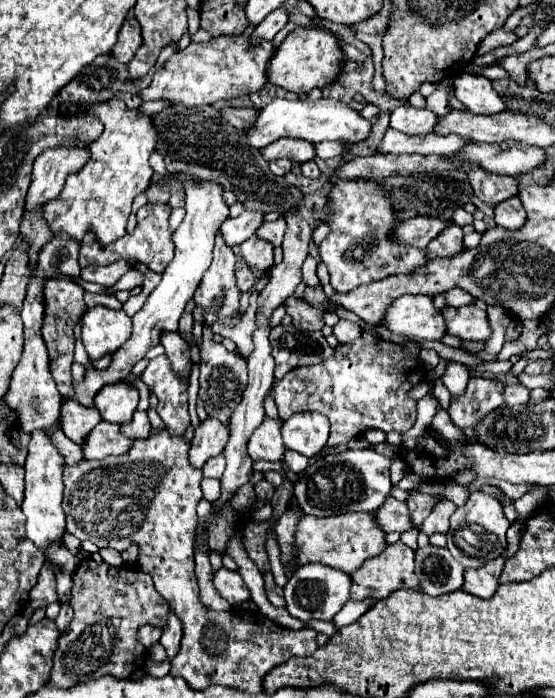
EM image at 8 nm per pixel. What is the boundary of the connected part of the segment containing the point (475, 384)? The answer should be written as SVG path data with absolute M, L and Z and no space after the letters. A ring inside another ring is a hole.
M470 377L462 395L450 397L450 419L462 429L474 429L488 413L502 405L502 383L494 379Z

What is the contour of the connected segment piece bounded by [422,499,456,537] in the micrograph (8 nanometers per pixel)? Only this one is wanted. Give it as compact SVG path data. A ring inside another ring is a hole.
M442 499L434 505L434 511L428 515L428 519L422 525L422 531L430 537L434 533L446 533L448 531L448 519L456 511L456 505L448 499Z

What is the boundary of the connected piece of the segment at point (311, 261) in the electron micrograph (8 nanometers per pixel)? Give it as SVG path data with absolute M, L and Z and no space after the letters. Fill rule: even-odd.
M306 257L306 261L304 261L304 265L302 265L302 281L306 283L306 287L318 287L320 283L318 283L318 277L316 277L316 265L318 265L318 261L314 259L314 257Z

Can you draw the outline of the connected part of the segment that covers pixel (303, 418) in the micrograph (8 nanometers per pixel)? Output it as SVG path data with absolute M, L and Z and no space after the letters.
M312 411L294 413L282 423L282 437L286 449L312 457L328 441L328 419L322 413Z

